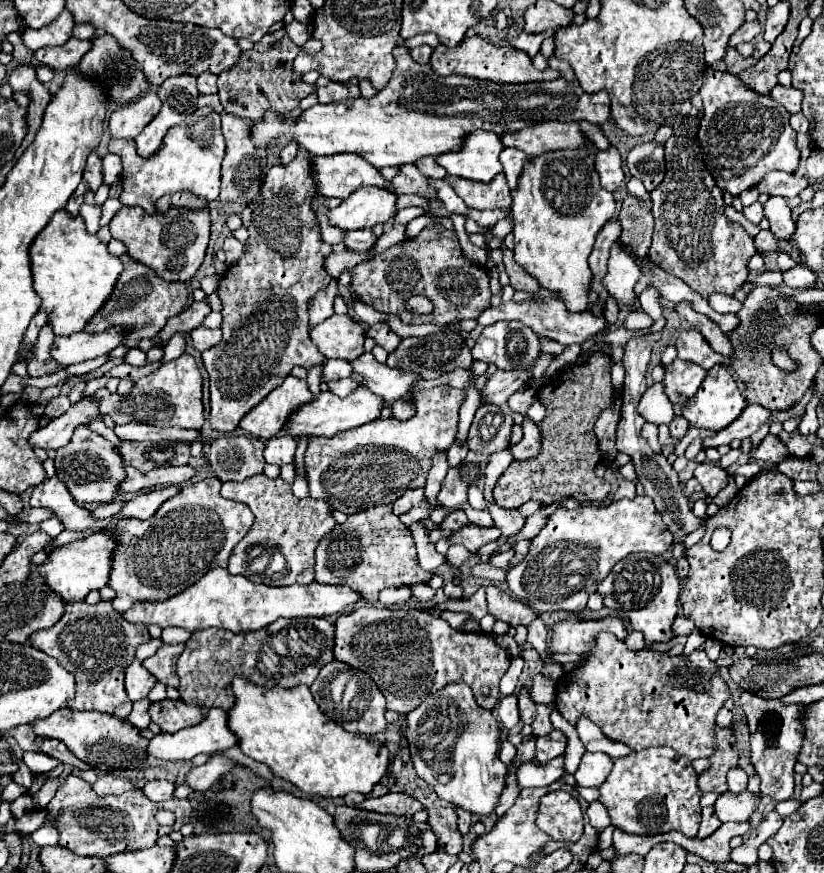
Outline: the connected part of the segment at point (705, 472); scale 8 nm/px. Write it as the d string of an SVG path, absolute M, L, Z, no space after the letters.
M704 461L696 467L694 471L694 477L698 479L698 483L704 487L704 491L714 497L720 489L726 487L728 483L728 473L724 469L720 469L716 463L712 461Z

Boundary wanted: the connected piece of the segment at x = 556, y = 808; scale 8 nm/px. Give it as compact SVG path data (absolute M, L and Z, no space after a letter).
M570 793L544 795L536 816L536 825L555 841L575 843L583 834L583 813Z

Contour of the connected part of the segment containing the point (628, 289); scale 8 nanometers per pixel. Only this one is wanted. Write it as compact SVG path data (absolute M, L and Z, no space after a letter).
M614 243L614 249L610 251L610 261L608 261L608 273L604 277L604 287L610 295L616 297L620 305L626 309L636 309L638 297L634 295L634 285L642 273L638 273L638 265L634 263L634 257L624 253L624 249Z

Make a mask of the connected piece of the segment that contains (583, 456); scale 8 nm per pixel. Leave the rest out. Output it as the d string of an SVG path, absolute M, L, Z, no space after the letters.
M598 351L590 357L590 361L568 365L556 377L558 379L554 383L546 383L538 389L538 399L546 407L546 417L538 423L542 449L532 459L512 461L506 473L498 479L494 487L494 501L498 507L518 509L532 499L542 505L550 505L554 501L564 501L566 497L574 497L580 503L600 503L610 491L610 485L594 475L594 467L600 463L594 423L598 415L612 405L614 395L610 381L610 357Z

